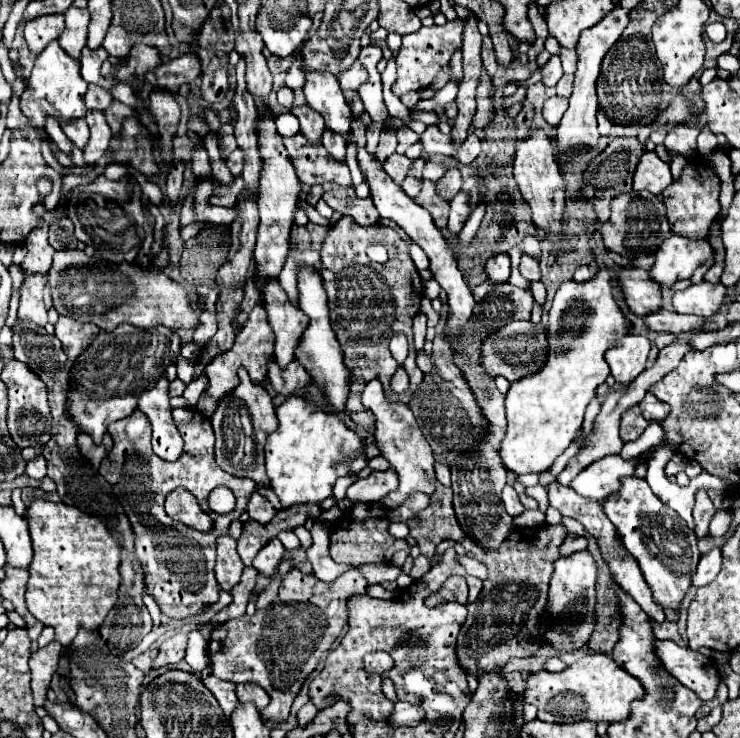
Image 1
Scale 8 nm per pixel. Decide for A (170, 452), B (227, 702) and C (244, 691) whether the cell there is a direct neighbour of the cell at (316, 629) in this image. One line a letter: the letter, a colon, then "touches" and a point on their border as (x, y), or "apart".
A: apart
B: touches (224, 678)
C: touches (262, 688)

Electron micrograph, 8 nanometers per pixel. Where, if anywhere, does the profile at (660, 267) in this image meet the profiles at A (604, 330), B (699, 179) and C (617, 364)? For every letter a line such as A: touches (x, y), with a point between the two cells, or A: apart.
A: apart
B: touches (686, 237)
C: apart

